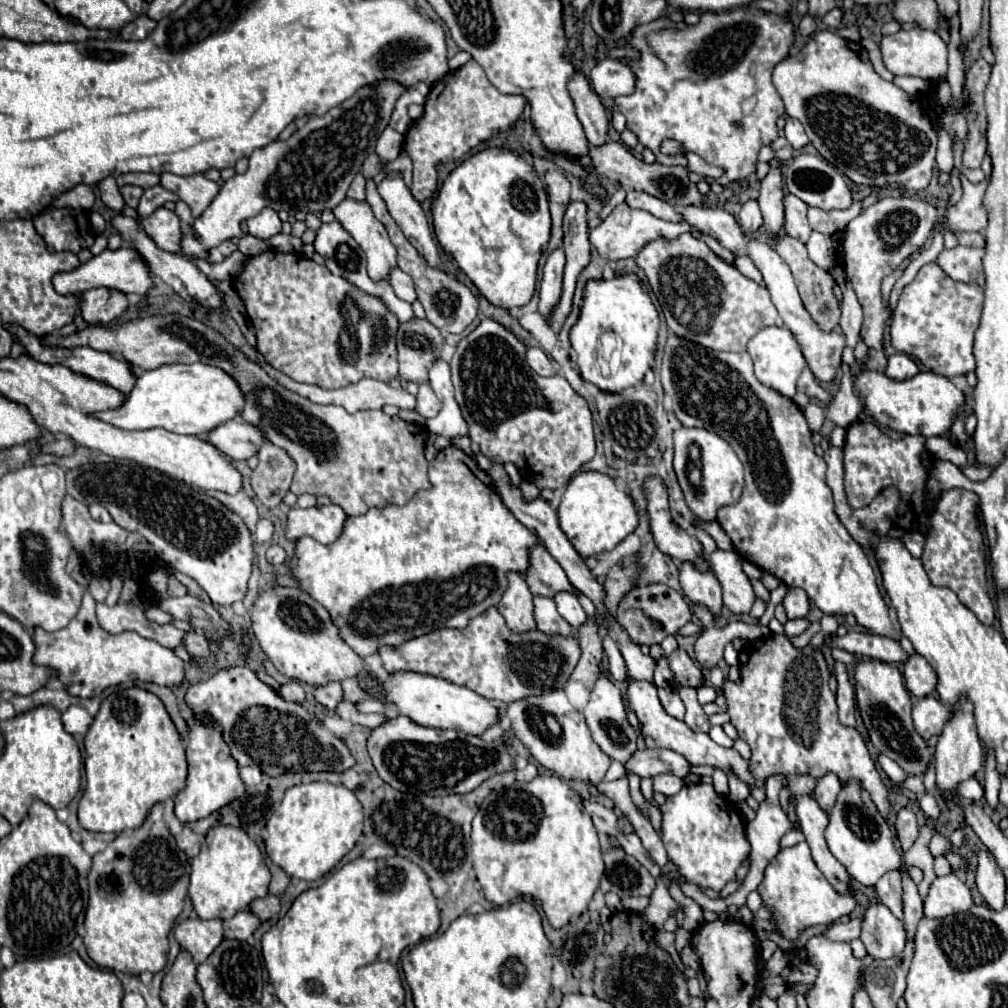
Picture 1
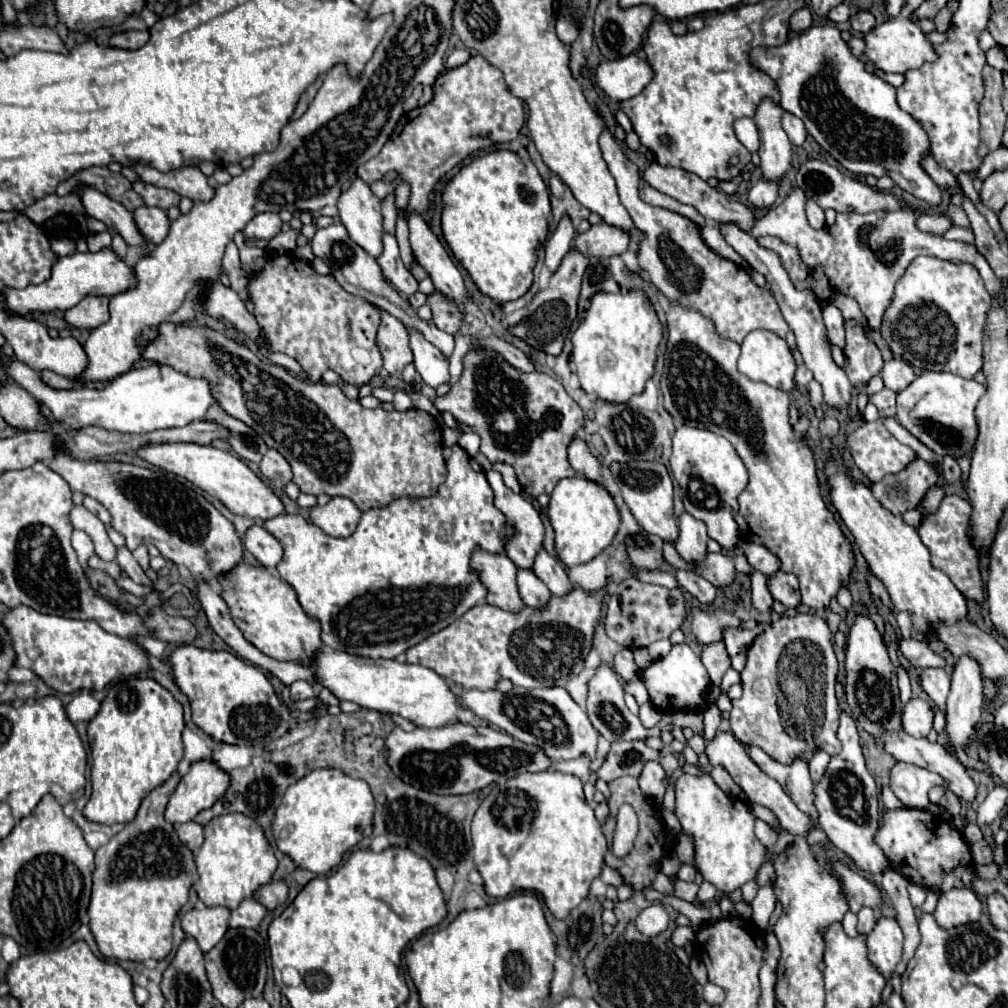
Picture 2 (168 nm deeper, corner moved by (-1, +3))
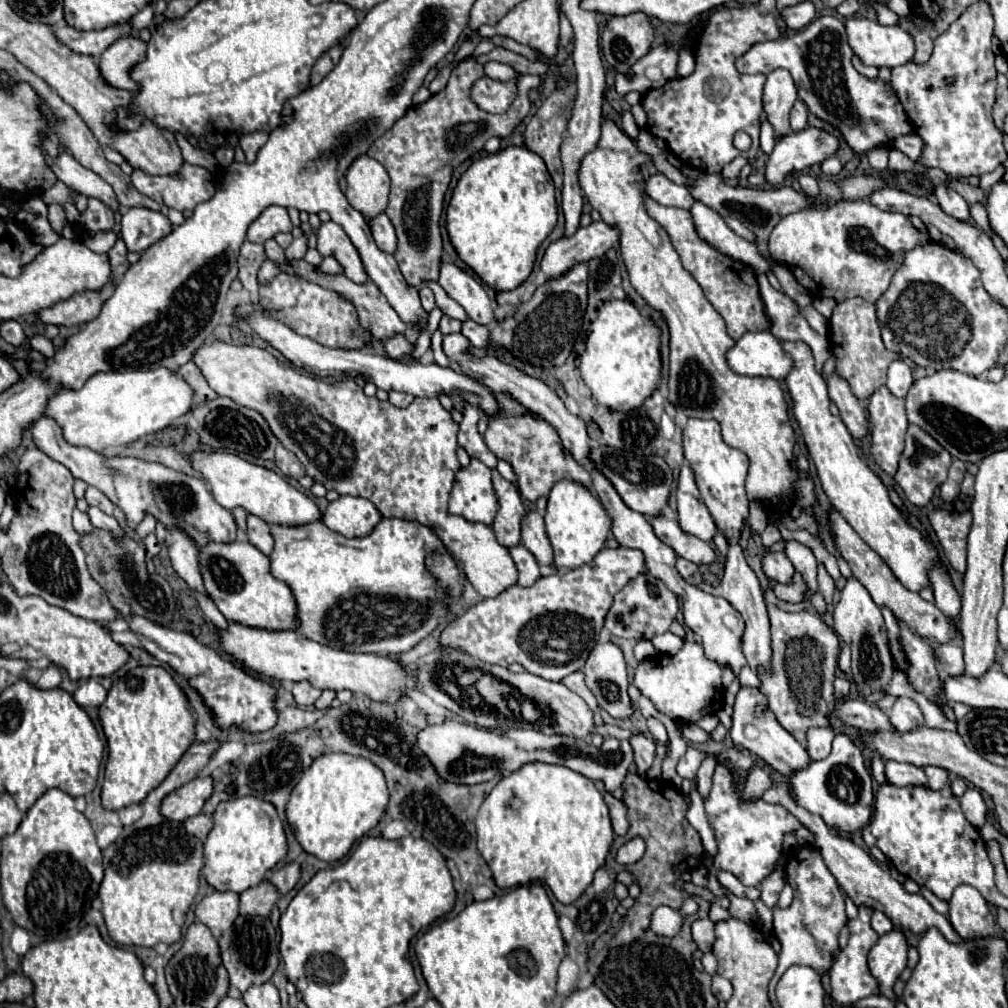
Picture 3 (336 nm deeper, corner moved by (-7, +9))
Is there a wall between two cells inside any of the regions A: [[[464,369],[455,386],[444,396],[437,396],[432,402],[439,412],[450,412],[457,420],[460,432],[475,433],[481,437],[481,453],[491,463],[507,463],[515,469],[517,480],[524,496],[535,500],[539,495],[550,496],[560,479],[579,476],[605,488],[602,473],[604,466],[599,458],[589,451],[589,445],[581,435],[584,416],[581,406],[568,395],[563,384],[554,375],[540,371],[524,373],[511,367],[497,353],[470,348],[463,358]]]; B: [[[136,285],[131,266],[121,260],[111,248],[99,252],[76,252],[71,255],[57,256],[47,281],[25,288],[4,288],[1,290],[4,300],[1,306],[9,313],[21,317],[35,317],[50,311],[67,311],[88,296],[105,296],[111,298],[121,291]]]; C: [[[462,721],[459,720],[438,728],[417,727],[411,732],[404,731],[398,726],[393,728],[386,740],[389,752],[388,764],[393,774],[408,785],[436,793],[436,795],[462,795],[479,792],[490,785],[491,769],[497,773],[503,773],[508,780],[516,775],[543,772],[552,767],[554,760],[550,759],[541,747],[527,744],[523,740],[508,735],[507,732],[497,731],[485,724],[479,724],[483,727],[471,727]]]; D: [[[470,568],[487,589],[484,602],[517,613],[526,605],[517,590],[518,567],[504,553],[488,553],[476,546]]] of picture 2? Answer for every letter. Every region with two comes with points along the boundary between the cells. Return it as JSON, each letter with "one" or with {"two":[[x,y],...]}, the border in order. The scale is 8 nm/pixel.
{"A":{"two":[[580,433],[578,432],[571,439],[566,449],[568,463],[576,475]]},"B":"one","C":"one","D":"one"}

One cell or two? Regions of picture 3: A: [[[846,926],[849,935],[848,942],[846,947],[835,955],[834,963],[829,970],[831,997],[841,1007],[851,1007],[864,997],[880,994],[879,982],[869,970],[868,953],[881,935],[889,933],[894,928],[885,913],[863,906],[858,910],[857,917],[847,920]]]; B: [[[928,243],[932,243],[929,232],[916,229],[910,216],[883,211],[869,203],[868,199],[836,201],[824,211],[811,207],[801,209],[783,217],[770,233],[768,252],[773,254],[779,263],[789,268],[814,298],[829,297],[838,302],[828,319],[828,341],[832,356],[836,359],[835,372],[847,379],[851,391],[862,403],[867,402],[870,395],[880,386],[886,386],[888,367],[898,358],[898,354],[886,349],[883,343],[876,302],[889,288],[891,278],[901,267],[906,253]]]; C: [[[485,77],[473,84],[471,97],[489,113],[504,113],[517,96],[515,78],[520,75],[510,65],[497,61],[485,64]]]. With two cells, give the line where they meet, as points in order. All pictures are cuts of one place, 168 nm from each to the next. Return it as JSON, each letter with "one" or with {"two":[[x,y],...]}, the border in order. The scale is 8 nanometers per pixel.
{"A":{"two":[[873,910],[869,924],[880,935]]},"B":{"two":[[838,302],[844,298],[860,296],[875,304]]},"C":{"two":[[485,76],[502,82],[513,80]]}}

